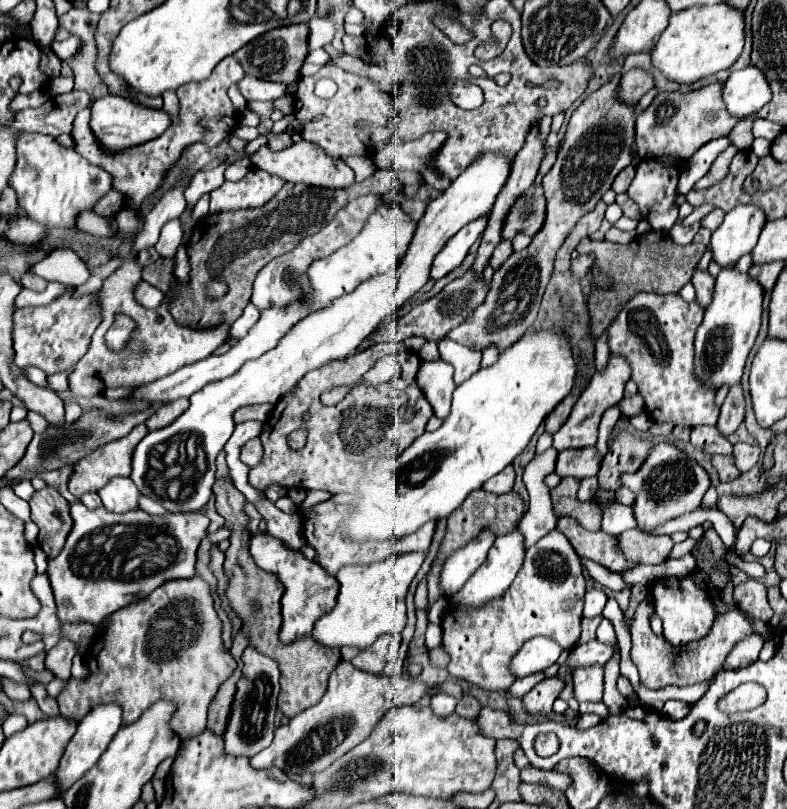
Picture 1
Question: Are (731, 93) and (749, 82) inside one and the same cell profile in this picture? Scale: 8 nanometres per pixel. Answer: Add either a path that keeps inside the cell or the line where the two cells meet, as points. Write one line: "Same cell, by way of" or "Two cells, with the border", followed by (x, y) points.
Same cell, by way of (740, 89)

